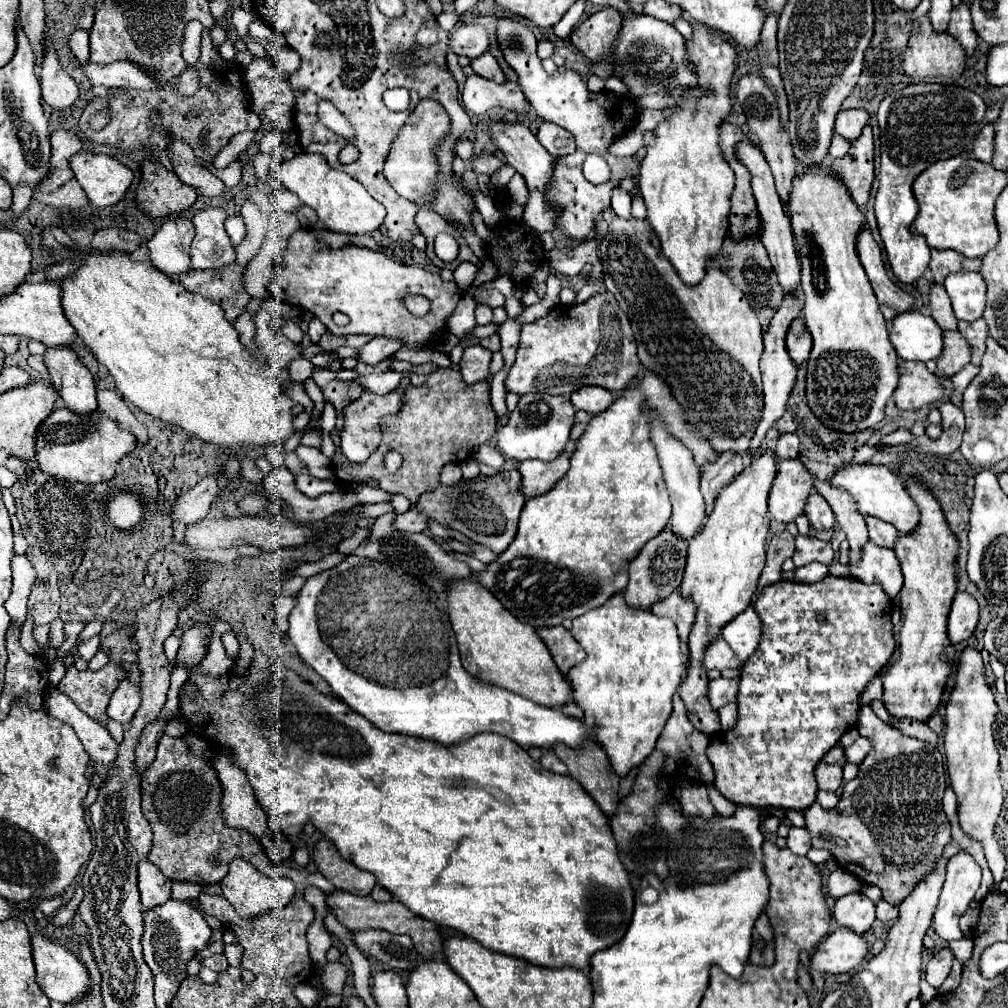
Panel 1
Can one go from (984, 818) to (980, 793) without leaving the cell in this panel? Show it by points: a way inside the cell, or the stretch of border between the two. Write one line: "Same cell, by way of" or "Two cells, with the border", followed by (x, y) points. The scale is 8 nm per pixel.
Same cell, by way of (982, 806)

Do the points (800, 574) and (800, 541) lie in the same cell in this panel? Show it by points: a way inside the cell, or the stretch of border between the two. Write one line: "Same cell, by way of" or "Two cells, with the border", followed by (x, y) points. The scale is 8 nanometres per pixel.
Two cells, with the border (796, 567), (800, 568), (806, 565), (811, 565), (815, 562), (824, 564), (828, 567)

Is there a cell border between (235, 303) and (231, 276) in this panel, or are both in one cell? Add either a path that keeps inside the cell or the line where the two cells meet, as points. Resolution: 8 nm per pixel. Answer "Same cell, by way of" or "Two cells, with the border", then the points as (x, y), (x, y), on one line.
Same cell, by way of (229, 292)

